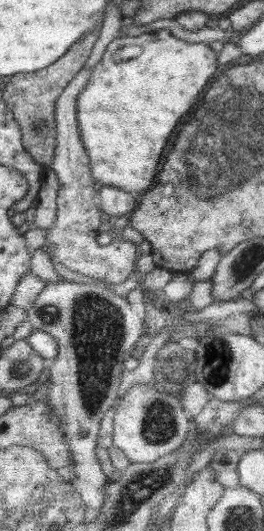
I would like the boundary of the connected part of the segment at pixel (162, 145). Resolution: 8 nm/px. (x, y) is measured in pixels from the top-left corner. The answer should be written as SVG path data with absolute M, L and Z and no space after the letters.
M165 29L156 32L144 32L141 35L132 37L127 35L124 37L119 36L110 42L106 48L106 52L104 52L104 55L102 56L100 63L90 69L92 73L90 74L88 85L86 85L84 91L82 91L82 93L80 93L80 95L77 97L79 132L82 141L84 141L83 144L86 145L85 148L86 151L88 151L88 157L90 157L90 171L95 182L100 182L105 186L123 189L129 194L132 191L138 191L142 195L142 193L151 187L158 172L162 170L162 164L164 164L164 161L166 161L168 153L170 153L172 147L174 147L178 133L180 133L179 131L182 129L182 127L179 127L181 126L182 119L184 119L184 117L190 113L190 109L194 109L194 103L198 103L200 95L205 93L209 85L220 72L216 62L216 57L217 54L216 52L212 51L210 45L205 44L204 42L186 42L180 38L176 38L176 36Z

